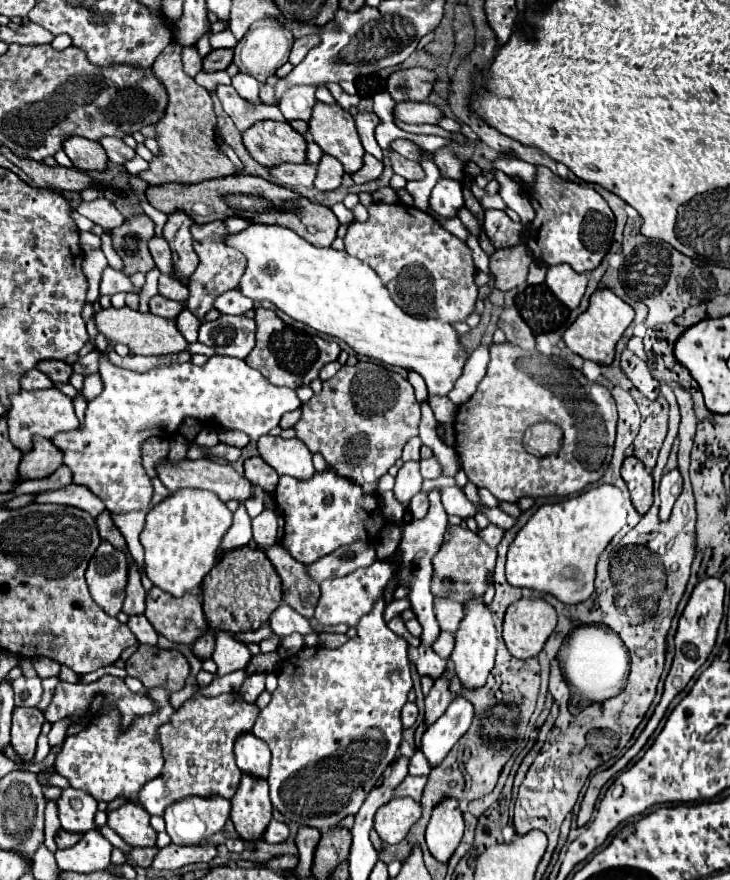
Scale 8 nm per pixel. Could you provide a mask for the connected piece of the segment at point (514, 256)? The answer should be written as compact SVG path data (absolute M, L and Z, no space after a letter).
M519 244L517 248L495 250L495 254L489 256L489 270L495 278L495 288L507 292L523 284L527 280L527 268L531 262L533 256L525 244Z

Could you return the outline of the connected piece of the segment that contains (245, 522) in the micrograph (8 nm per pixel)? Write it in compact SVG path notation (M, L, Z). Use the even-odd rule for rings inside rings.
M239 504L237 512L233 514L233 524L231 524L231 528L227 530L227 534L223 536L221 546L219 546L219 550L217 550L217 560L219 560L219 556L223 556L223 554L227 554L227 552L231 552L231 550L237 550L237 548L247 546L247 544L251 542L251 532L249 532L249 528L251 528L251 518L247 516L245 506Z

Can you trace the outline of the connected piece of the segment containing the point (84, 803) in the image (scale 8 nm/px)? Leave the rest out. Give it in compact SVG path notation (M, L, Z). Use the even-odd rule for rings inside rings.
M63 788L57 800L57 814L61 828L65 828L67 832L81 832L81 834L93 830L95 812L97 800L93 800L93 796L75 788Z

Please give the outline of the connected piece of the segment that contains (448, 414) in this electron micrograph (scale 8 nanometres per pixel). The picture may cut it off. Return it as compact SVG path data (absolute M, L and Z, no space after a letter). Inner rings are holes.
M429 396L429 406L431 406L437 422L441 422L441 424L451 424L453 422L457 406L447 396L445 398L441 398L441 396Z

